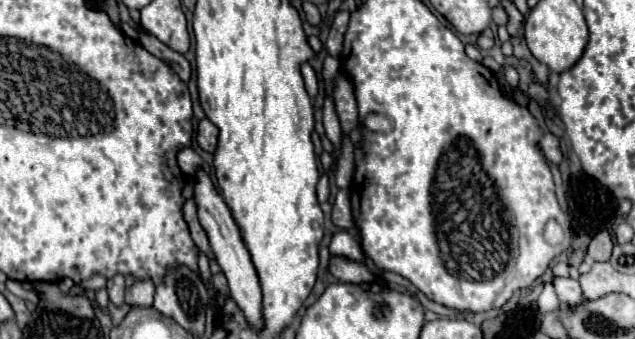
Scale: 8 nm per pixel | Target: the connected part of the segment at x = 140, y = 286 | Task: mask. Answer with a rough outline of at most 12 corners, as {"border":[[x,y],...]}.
{"border":[[138,281],[126,291],[130,307],[152,307],[154,283]]}

